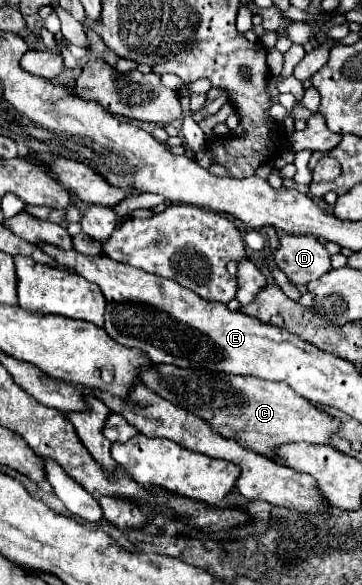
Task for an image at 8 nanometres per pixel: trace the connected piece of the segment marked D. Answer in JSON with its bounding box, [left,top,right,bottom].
[274,234,332,286]

